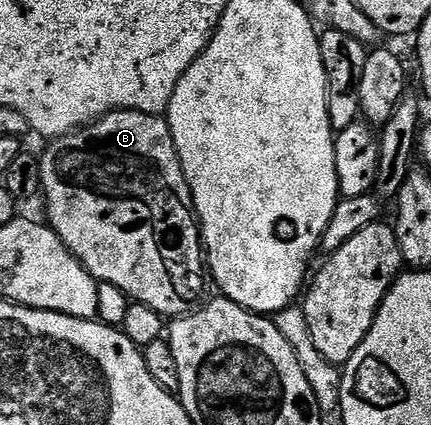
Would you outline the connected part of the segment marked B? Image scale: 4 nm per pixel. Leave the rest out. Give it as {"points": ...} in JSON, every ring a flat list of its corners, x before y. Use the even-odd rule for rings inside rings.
{"points":[[109,111,101,119,94,120,90,126,69,131,58,139,49,140,45,146,46,152,41,152,40,155,42,164,40,169,40,177,42,178,40,195,43,200,46,198,47,217,45,216,45,218,48,220,48,226,60,237,60,241,64,241,66,248,82,262,86,272,93,279,97,279,99,283,116,285,116,289,123,291,127,299,148,305,164,317,191,315,192,312,203,306,204,300,207,298,208,259,204,254,202,232,194,210,194,198,190,195,190,186,174,144,169,122,161,115,149,115,139,111]]}

